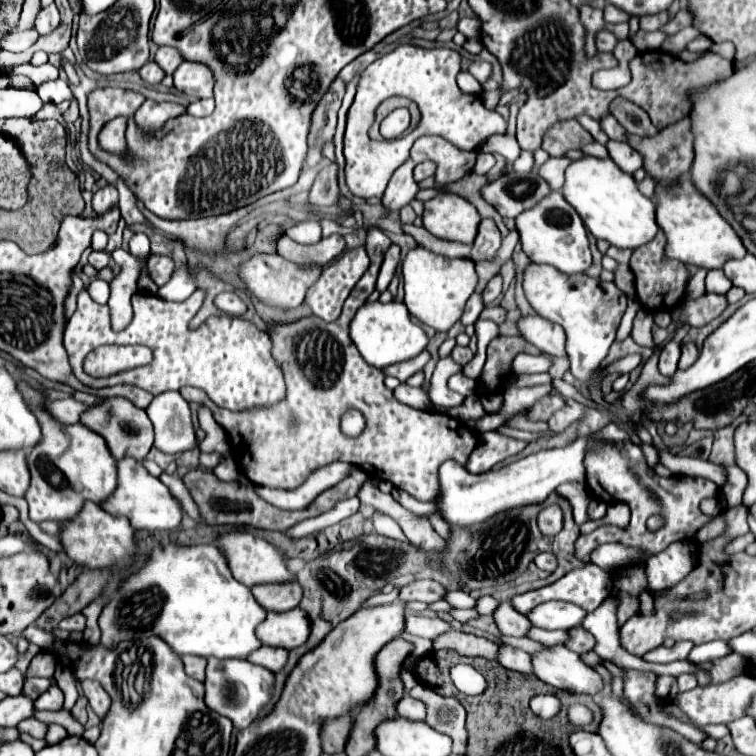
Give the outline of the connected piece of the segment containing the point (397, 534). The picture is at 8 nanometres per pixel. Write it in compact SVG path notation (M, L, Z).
M374 511L372 513L372 523L374 523L374 531L376 533L382 533L382 535L388 535L388 537L392 537L392 539L406 539L404 537L404 533L402 533L402 529L396 525L396 521L392 521L392 517L388 517L388 515L382 515L382 513L378 513L378 511Z

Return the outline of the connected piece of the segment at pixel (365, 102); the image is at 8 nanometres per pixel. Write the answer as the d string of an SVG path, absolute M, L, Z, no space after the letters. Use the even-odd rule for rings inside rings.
M400 45L398 49L394 49L392 53L376 59L362 75L360 75L360 85L358 85L358 93L354 97L354 103L348 111L348 123L346 123L346 135L344 135L344 157L346 157L346 185L352 191L352 195L362 197L362 199L380 199L384 195L384 189L392 177L392 173L408 159L410 149L414 145L414 141L422 135L440 135L446 141L450 141L452 145L460 147L460 149L468 149L474 151L482 145L484 139L488 139L490 135L496 133L506 133L506 121L502 119L502 115L498 115L496 111L488 111L482 105L482 99L478 95L464 95L460 91L460 87L456 85L456 75L460 71L460 55L452 49L422 49L422 47L414 47L414 45ZM388 97L408 97L410 101L414 101L420 109L420 123L418 127L412 131L412 135L406 135L406 141L372 141L368 137L368 129L374 121L374 111L376 107L388 99Z

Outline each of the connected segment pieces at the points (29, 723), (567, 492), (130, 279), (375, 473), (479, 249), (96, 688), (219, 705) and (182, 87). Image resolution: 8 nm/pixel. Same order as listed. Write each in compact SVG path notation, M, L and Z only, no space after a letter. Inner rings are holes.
M28 717L28 719L24 719L24 721L18 723L18 729L30 733L32 737L44 739L44 737L46 737L46 731L48 731L48 725L46 725L46 723L40 723L40 721L34 719L34 717Z
M564 483L562 487L556 489L562 497L566 497L572 505L574 511L574 521L578 525L582 525L584 521L588 521L586 517L586 507L590 503L590 491L586 487L586 483Z
M122 248L112 251L112 259L122 267L122 271L114 277L114 281L110 281L112 289L108 299L110 319L112 319L110 323L114 331L122 331L124 327L130 325L133 316L131 299L140 273L140 263Z
M378 227L368 229L366 251L370 257L370 267L358 281L358 287L350 293L344 311L336 321L324 323L320 317L310 315L292 323L268 325L272 357L280 369L284 365L284 379L288 387L286 403L278 403L270 409L234 413L214 405L202 389L184 387L182 395L188 403L210 407L214 419L228 433L234 461L254 485L270 489L296 489L312 471L334 461L346 461L360 467L376 481L390 481L418 501L436 503L440 497L440 465L450 459L466 467L472 451L476 449L480 441L476 431L468 429L464 421L446 413L422 411L400 403L384 385L384 373L368 365L360 357L356 345L352 345L348 325L358 307L366 303L376 287L378 269L388 243L392 241ZM348 409L360 409L366 419L364 431L356 437L348 437L340 431L340 417Z
M482 219L478 227L478 235L474 239L474 249L472 249L472 261L484 261L492 259L496 251L500 249L502 235L492 219Z
M82 679L80 685L82 685L82 691L84 691L90 707L92 707L94 713L102 719L102 717L108 713L108 709L110 709L110 697L108 697L108 693L102 689L102 685L100 685L98 681Z
M208 657L206 679L204 679L204 701L208 709L228 717L234 729L240 731L246 729L260 715L264 703L268 703L272 695L272 681L274 681L274 673L260 665L250 665L244 659L220 661L216 657Z
M184 61L176 73L174 73L174 87L190 97L206 99L212 97L212 87L214 87L214 73L208 65L204 63L194 63L194 61Z

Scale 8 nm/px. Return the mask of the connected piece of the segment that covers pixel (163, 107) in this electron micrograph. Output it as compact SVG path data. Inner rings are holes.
M146 99L142 103L142 107L134 113L134 119L144 127L160 127L164 121L178 117L184 111L186 111L186 107L178 105L178 103L156 103L156 101Z

